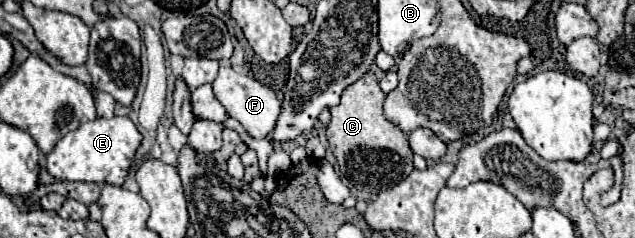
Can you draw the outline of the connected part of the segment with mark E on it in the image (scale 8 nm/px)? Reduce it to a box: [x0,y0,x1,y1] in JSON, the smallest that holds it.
[46,117,142,185]

